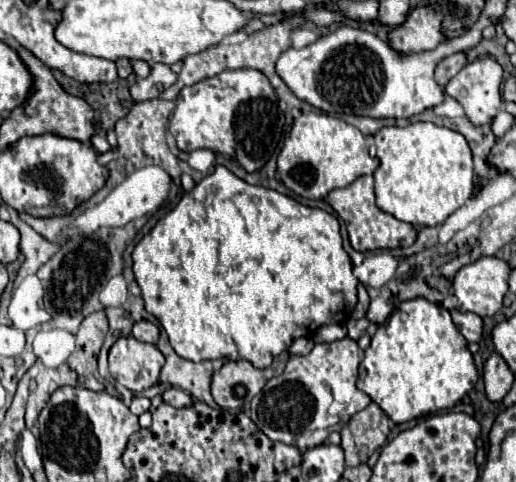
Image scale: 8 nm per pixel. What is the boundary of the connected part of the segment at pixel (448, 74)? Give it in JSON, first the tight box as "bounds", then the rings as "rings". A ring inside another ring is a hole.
{"bounds":[434,52,466,86],"rings":[[[462,52],[452,54],[452,56],[446,56],[446,58],[440,60],[438,66],[436,66],[436,72],[434,72],[436,82],[438,82],[440,86],[446,86],[446,84],[450,82],[450,78],[456,76],[456,74],[464,68],[464,64],[466,64],[466,56],[464,56]]]}

